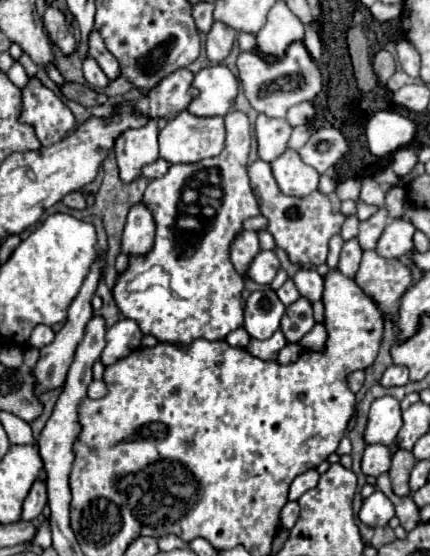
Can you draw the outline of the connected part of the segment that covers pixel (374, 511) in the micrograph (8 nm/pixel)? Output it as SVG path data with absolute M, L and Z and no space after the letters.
M375 490L367 500L363 500L363 506L359 512L359 520L367 526L373 526L373 528L387 526L387 522L393 516L395 516L393 504L381 490Z

